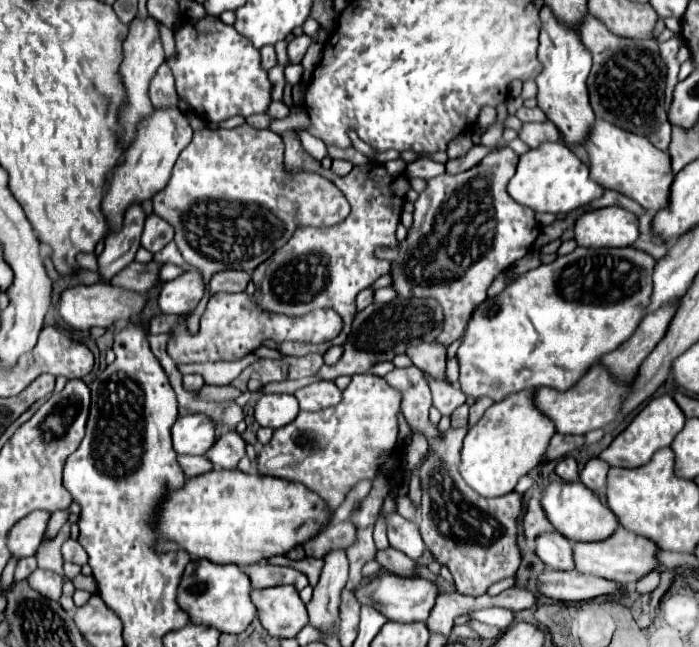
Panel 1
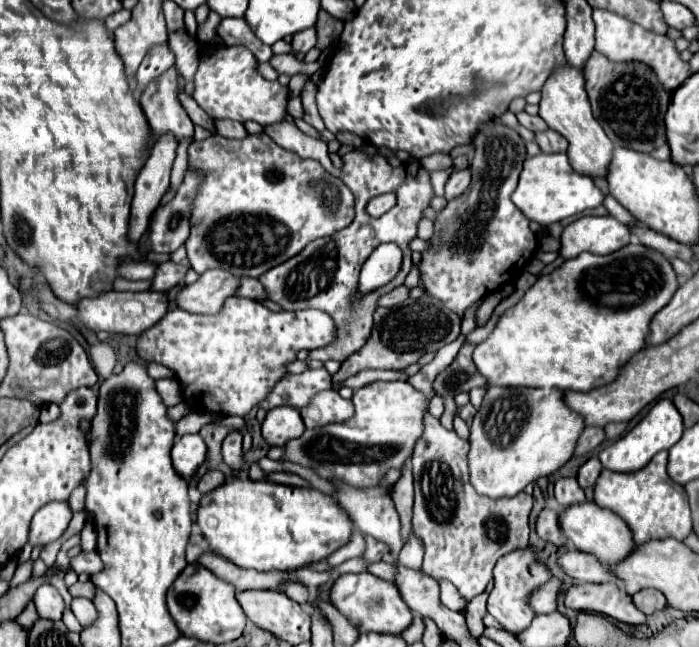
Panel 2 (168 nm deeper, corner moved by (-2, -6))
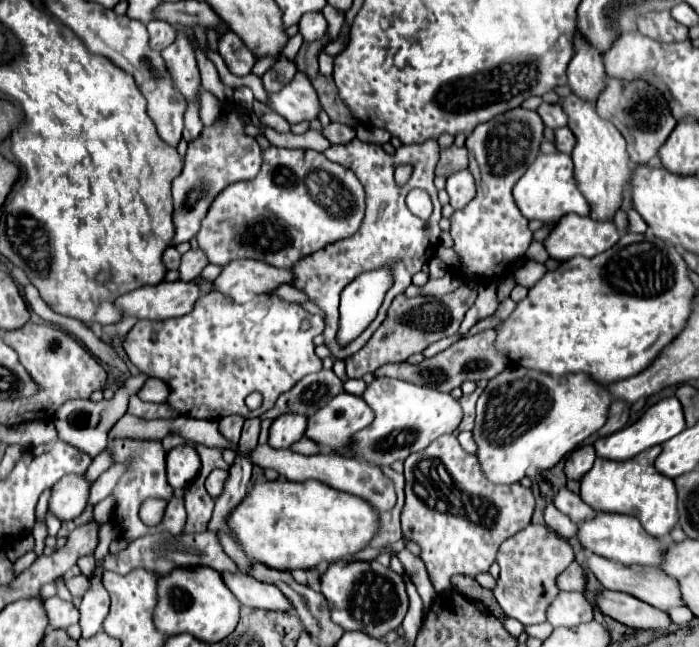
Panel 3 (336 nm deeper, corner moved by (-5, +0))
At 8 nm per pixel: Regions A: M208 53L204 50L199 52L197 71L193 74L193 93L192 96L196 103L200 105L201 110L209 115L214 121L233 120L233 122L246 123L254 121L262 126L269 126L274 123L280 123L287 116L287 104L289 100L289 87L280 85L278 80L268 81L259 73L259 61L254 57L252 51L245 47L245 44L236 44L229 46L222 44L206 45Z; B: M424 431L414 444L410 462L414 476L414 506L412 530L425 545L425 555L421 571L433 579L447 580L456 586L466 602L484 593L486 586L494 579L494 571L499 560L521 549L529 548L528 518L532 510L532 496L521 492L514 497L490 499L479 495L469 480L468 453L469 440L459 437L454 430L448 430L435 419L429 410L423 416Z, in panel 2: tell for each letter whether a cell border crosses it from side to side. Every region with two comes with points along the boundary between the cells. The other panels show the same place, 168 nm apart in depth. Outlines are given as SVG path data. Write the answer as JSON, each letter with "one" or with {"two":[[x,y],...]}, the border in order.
{"A":"one","B":"one"}

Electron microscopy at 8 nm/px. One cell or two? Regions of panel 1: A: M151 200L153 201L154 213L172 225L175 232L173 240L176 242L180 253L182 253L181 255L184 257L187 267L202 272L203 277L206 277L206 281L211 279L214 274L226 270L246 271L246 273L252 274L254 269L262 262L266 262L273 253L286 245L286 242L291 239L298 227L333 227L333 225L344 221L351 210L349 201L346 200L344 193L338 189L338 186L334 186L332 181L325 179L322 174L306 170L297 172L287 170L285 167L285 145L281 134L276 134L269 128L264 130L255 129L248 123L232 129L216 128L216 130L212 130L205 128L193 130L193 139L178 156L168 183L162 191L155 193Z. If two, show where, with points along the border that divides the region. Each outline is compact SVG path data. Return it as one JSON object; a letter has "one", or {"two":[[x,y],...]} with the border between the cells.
{"A":"one"}

